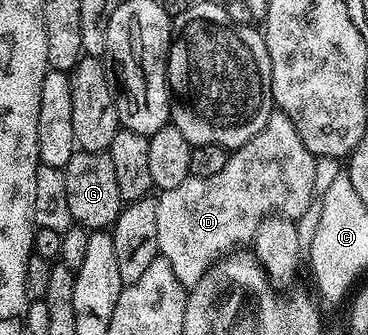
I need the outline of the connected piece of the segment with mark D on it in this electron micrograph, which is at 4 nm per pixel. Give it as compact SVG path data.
M274 111L270 119L266 119L266 127L254 135L240 149L229 152L226 167L218 171L218 175L209 177L193 177L191 175L178 187L163 190L156 197L158 207L158 247L159 256L170 263L174 275L178 275L178 283L186 287L194 286L210 266L216 264L221 257L240 247L243 241L251 242L258 231L258 223L264 216L278 214L282 217L298 218L306 207L314 203L317 196L314 191L314 154L302 143L302 135L294 131L294 123L286 114Z

